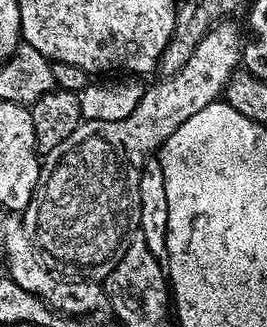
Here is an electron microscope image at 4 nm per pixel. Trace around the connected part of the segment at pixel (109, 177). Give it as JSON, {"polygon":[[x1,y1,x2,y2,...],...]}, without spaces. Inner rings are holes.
{"polygon":[[221,20,206,36,202,36,198,48,194,48,190,60,186,60,186,64,182,64,178,72,161,77,161,82,145,89,142,100,138,100,130,116,113,122,81,121,80,126,74,128,74,132,70,132,70,136,66,136,66,140,62,140,62,144,56,147,54,154,57,158,49,166,47,163,46,172,41,173,40,183,30,196,30,204,22,211,23,224,41,255,47,256,53,263,65,262,68,266,107,267,117,251,125,245,137,221,139,176,145,159,159,151,164,141,182,124,186,124,186,120,190,120,194,112,202,112,202,108,223,95,225,86,241,62,241,27,239,30,232,20]]}

